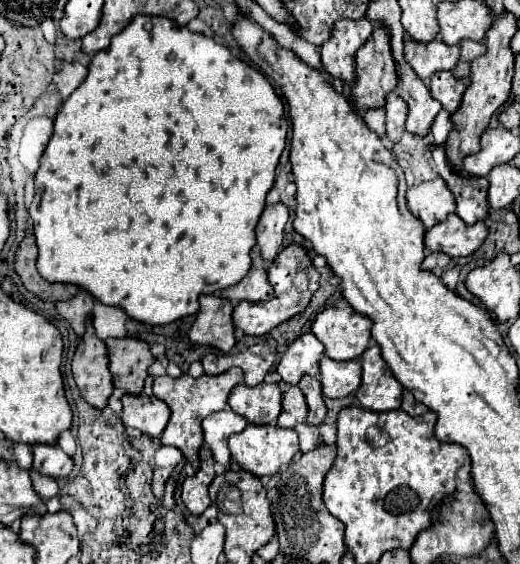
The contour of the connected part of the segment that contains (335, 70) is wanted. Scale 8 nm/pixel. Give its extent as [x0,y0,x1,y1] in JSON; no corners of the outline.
[320,17,374,83]

